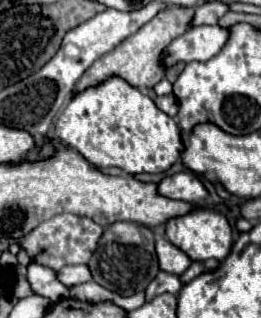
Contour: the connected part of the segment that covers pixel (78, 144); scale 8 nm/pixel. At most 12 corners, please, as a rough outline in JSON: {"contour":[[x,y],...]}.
{"contour":[[122,77],[74,93],[54,135],[98,167],[160,173],[180,127]]}

